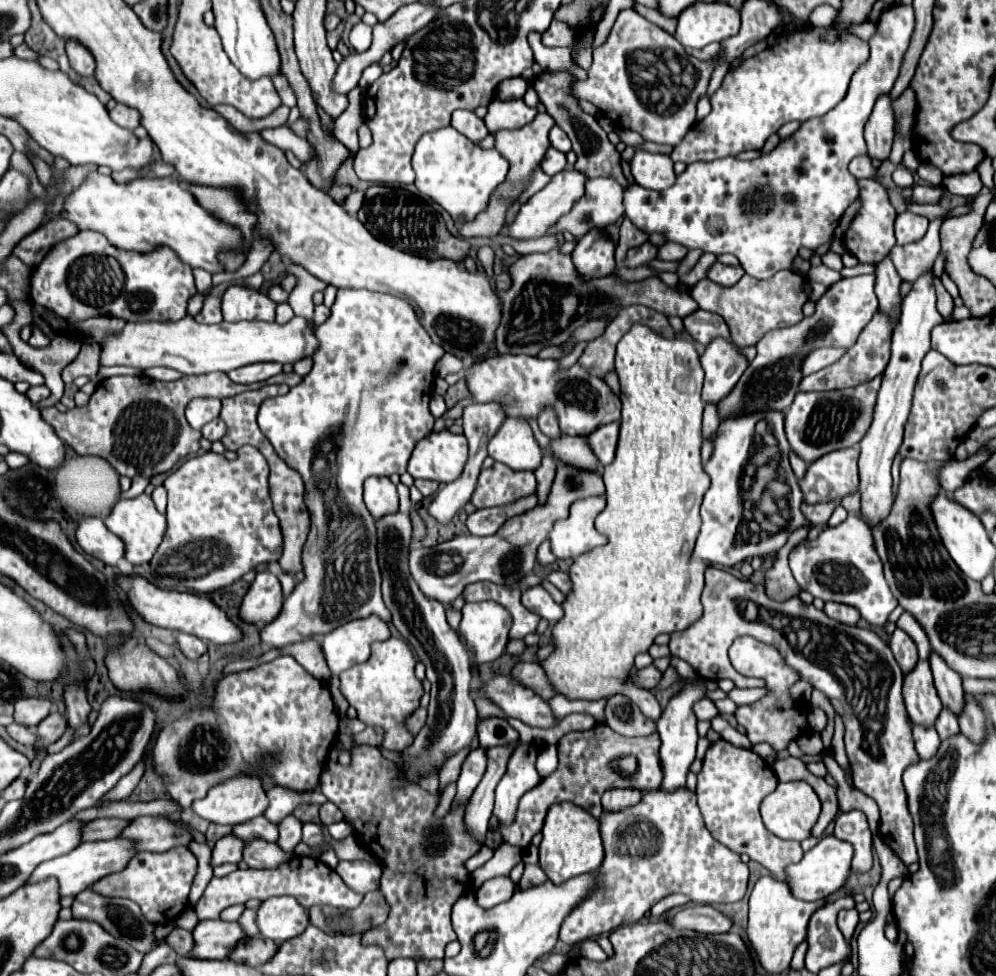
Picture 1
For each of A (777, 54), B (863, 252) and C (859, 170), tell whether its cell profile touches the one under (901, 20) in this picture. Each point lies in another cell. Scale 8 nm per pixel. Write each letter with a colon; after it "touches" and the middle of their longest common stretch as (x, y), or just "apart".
A: touches (847, 89)
B: touches (858, 188)
C: touches (849, 163)

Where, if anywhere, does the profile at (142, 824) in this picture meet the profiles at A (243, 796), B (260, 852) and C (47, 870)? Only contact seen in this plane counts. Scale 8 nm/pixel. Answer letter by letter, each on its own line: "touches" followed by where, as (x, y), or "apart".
A: apart
B: apart
C: touches (130, 841)

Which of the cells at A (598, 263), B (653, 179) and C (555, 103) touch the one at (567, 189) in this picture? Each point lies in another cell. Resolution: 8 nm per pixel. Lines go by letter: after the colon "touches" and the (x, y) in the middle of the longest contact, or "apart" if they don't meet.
A: apart
B: apart
C: touches (580, 172)

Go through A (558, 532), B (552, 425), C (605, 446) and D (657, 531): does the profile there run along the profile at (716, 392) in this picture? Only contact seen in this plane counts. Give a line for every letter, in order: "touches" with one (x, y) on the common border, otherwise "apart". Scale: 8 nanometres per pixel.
A: apart
B: apart
C: apart
D: touches (703, 379)

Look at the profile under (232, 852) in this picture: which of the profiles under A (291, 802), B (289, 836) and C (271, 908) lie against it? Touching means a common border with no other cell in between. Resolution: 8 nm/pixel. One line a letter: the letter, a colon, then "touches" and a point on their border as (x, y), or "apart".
A: apart
B: apart
C: apart

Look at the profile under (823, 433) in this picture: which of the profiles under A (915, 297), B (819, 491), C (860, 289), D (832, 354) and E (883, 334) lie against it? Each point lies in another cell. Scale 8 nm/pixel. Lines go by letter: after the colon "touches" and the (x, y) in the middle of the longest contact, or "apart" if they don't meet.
A: touches (873, 411)
B: touches (831, 451)
C: touches (791, 402)
D: apart
E: touches (840, 388)

